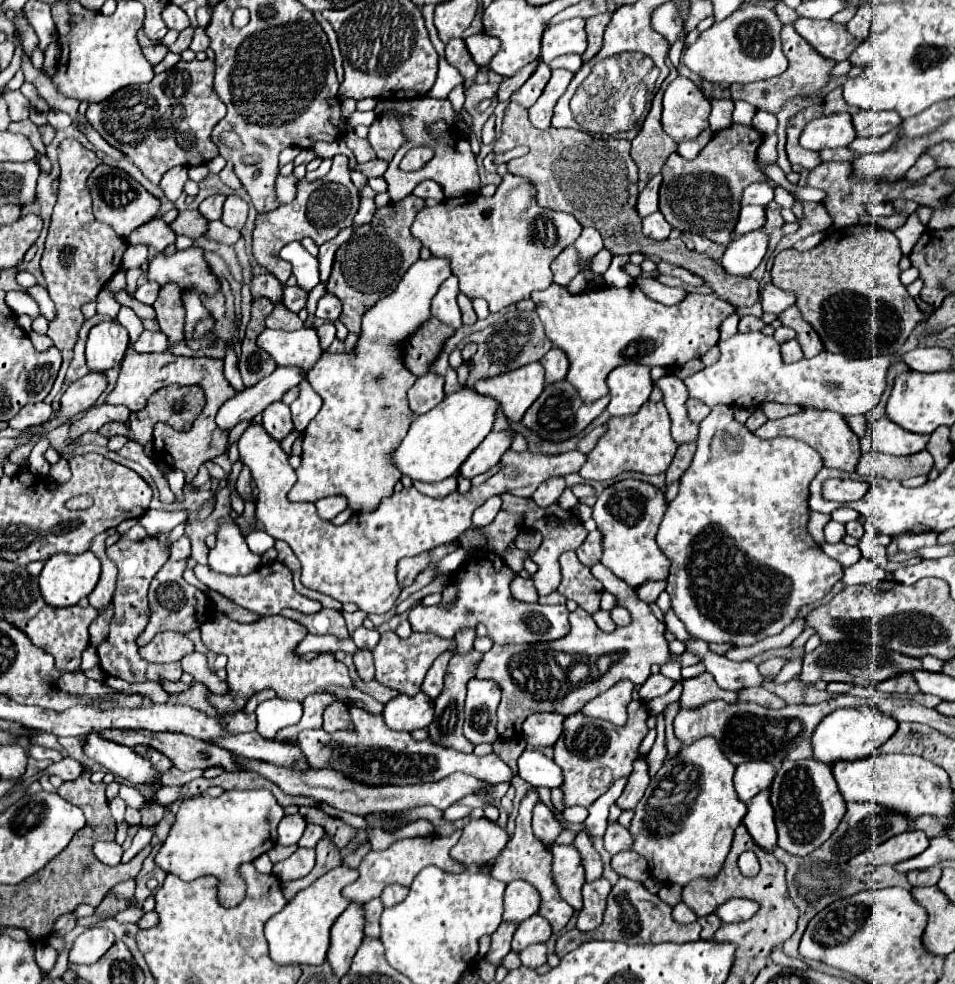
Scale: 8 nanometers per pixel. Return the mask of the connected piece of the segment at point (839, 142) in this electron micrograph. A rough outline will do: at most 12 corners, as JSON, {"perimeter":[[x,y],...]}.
{"perimeter":[[849,113],[823,115],[801,133],[805,149],[847,147],[855,139]]}

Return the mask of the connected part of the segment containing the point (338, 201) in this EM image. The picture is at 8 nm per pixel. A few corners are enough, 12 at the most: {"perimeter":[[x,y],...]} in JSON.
{"perimeter":[[347,157],[301,179],[293,203],[257,215],[253,255],[284,287],[287,243],[331,241],[361,201]]}

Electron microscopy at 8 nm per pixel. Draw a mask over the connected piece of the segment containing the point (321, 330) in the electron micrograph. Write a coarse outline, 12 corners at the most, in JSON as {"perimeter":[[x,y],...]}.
{"perimeter":[[323,323],[317,327],[323,351],[335,339],[335,325]]}

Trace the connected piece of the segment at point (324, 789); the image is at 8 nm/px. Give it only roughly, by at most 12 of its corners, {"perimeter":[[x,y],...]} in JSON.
{"perimeter":[[235,759],[289,795],[367,815],[433,805],[445,811],[491,787],[471,775],[363,787],[331,769]]}

